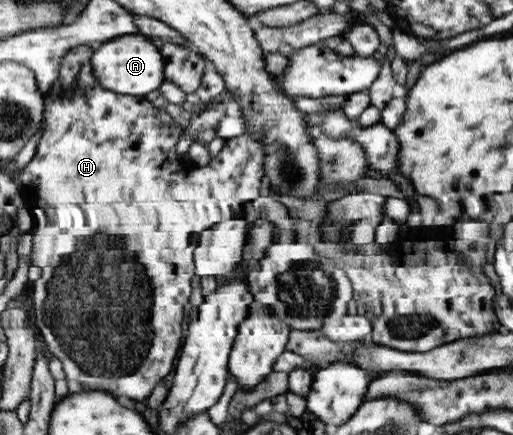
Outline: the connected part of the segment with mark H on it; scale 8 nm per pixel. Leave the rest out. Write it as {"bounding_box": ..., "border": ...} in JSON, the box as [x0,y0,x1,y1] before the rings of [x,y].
{"bounding_box":[19,44,263,402],"border":[[[97,44],[72,47],[66,56],[63,56],[60,78],[52,84],[50,92],[46,93],[43,133],[39,139],[34,157],[19,172],[22,190],[28,203],[28,209],[34,217],[34,224],[30,229],[32,234],[32,251],[27,259],[32,266],[41,268],[41,277],[31,286],[34,326],[43,337],[46,351],[56,357],[62,364],[66,378],[81,382],[86,388],[94,390],[114,390],[120,396],[125,396],[132,402],[146,400],[152,390],[160,384],[164,376],[174,371],[184,343],[184,310],[191,302],[192,276],[196,276],[194,266],[194,250],[200,244],[201,234],[212,228],[214,224],[230,220],[243,212],[245,204],[252,203],[258,198],[260,180],[263,178],[263,147],[262,133],[256,135],[238,136],[228,141],[222,152],[213,157],[211,163],[205,167],[192,164],[187,156],[178,154],[176,146],[182,135],[182,128],[176,120],[168,114],[166,108],[155,108],[146,97],[122,95],[112,92],[112,89],[103,88],[92,74],[91,60],[95,54]]]}

